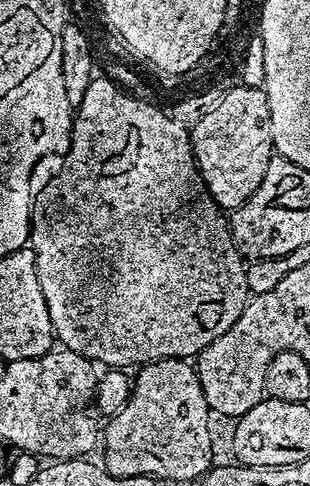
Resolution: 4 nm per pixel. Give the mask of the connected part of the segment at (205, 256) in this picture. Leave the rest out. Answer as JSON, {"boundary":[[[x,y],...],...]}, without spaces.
{"boundary":[[[93,77],[90,88],[86,88],[86,96],[82,96],[82,104],[75,107],[70,148],[61,161],[64,163],[41,190],[39,187],[32,204],[30,245],[36,254],[38,284],[42,284],[42,296],[46,296],[55,341],[63,349],[78,352],[104,368],[139,368],[167,358],[195,359],[201,350],[218,340],[222,332],[229,330],[238,316],[242,316],[250,297],[246,284],[246,259],[232,238],[232,227],[225,211],[210,196],[198,172],[189,127],[178,123],[167,109],[159,110],[150,101],[147,97],[136,98],[108,77]]]}

